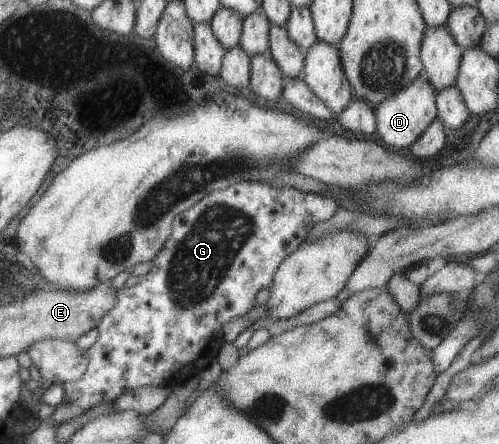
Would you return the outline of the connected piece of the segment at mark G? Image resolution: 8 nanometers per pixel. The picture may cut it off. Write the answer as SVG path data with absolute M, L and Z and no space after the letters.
M238 182L228 186L223 190L207 193L199 199L190 209L175 215L171 225L171 232L158 253L152 258L152 267L142 276L142 279L132 287L121 287L117 289L117 299L114 307L105 313L104 317L96 325L99 336L93 345L87 349L89 359L87 361L86 371L83 376L75 382L63 383L62 389L64 397L62 401L55 407L49 418L58 425L70 419L76 419L79 415L88 411L90 407L99 403L110 403L118 399L123 393L132 392L136 388L144 386L152 387L176 387L180 382L187 380L194 375L199 375L210 362L214 360L217 351L224 343L221 335L222 325L235 317L246 315L252 307L258 305L254 300L254 295L258 293L262 287L269 287L273 282L273 275L278 264L293 252L309 235L309 231L318 222L327 220L332 217L339 205L335 199L314 194L311 192L302 192L289 186L272 187L261 183Z

